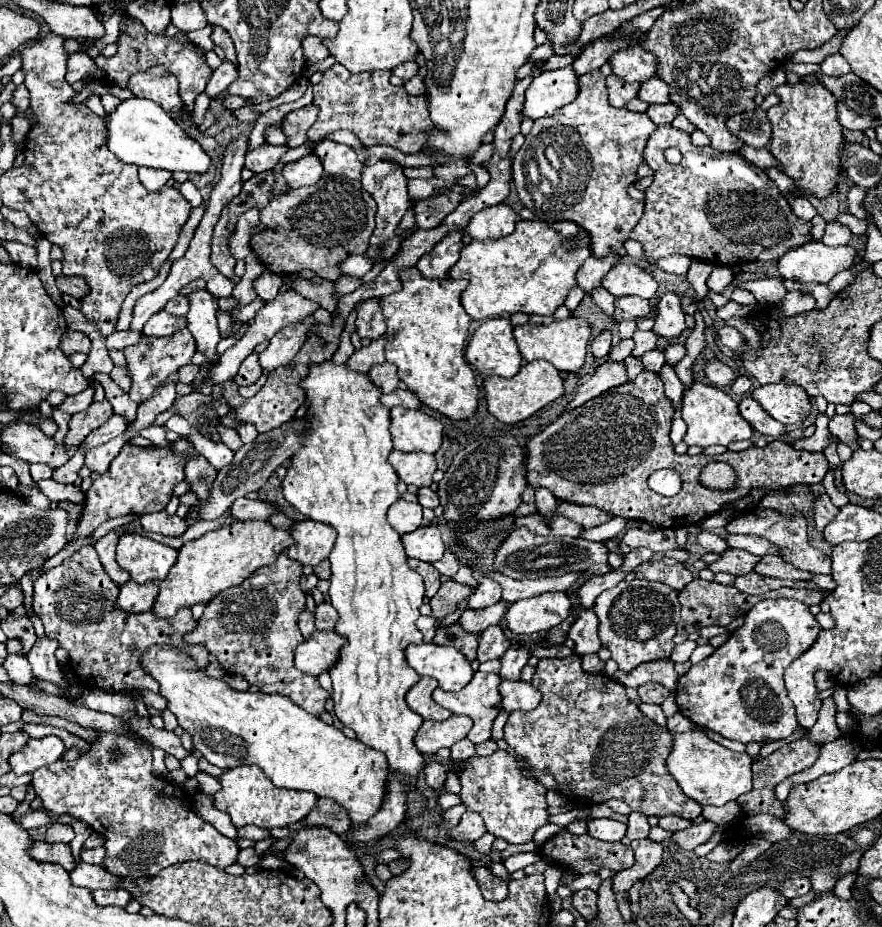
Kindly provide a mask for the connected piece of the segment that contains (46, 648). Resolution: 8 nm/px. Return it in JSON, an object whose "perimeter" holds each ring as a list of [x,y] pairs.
{"perimeter":[[[42,636],[36,640],[36,646],[28,652],[26,658],[28,658],[36,678],[42,678],[42,680],[48,680],[48,682],[54,682],[54,684],[66,688],[68,682],[62,678],[60,668],[58,668],[58,660],[54,656],[56,648],[58,648],[56,640]]]}

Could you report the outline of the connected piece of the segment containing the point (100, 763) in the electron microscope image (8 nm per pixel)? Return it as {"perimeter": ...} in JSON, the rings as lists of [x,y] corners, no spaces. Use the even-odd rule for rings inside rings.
{"perimeter":[[[100,734],[100,738],[92,744],[88,754],[82,754],[74,762],[58,760],[54,764],[38,768],[32,776],[34,776],[32,786],[36,782],[36,794],[42,798],[46,810],[56,814],[68,812],[74,819],[85,822],[105,838],[104,868],[116,876],[150,878],[166,866],[180,862],[194,862],[194,860],[212,864],[216,868],[226,868],[236,862],[238,856],[236,842],[232,838],[226,838],[212,824],[204,822],[200,816],[194,814],[194,810],[190,808],[190,798],[184,792],[184,788],[178,788],[176,784],[170,784],[164,778],[154,778],[152,752],[148,750],[148,746],[140,746],[128,736]],[[114,748],[122,752],[120,760],[114,760],[110,756]]]}

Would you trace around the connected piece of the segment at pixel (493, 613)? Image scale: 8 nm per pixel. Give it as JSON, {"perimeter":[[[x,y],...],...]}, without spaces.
{"perimeter":[[[498,602],[486,610],[464,610],[462,616],[458,618],[458,624],[460,628],[468,630],[468,632],[482,632],[484,628],[488,626],[494,626],[494,624],[500,624],[502,622],[502,616],[504,616],[504,610],[506,610],[506,604],[504,602]]]}

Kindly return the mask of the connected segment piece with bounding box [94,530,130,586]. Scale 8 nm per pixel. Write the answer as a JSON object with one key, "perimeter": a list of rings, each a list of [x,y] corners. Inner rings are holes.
{"perimeter":[[[110,530],[106,536],[102,536],[102,538],[94,544],[94,548],[96,548],[96,552],[98,552],[98,558],[100,558],[106,574],[108,574],[118,586],[122,586],[124,582],[130,580],[130,574],[128,574],[126,570],[122,570],[122,568],[118,566],[118,562],[116,562],[116,544],[118,544],[118,532],[116,532],[116,530]]]}

